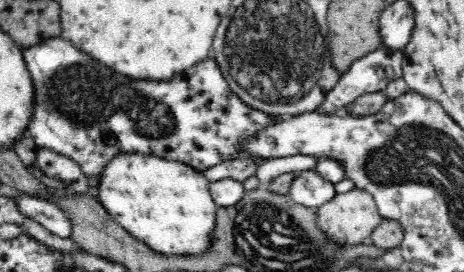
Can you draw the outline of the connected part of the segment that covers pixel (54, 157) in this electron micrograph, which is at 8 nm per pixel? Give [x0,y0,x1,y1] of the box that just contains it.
[37,146,83,182]

